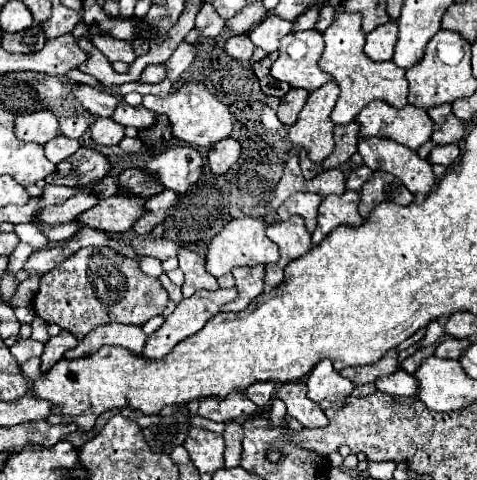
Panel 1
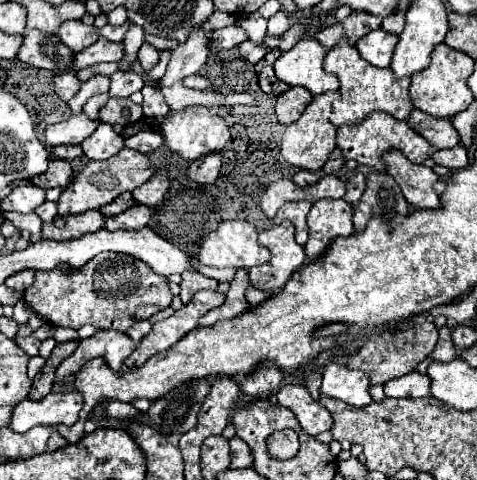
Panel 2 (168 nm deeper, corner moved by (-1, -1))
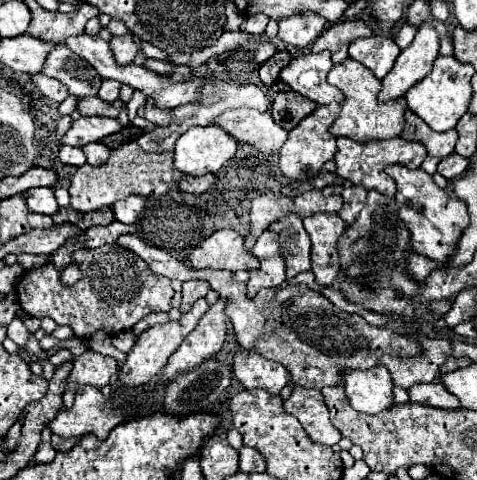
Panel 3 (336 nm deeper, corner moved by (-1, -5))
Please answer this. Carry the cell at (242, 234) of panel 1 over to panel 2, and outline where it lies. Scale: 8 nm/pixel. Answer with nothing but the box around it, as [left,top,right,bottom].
[197,220,271,268]

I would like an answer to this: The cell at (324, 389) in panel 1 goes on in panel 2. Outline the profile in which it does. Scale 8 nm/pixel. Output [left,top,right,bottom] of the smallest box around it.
[321,362,373,406]

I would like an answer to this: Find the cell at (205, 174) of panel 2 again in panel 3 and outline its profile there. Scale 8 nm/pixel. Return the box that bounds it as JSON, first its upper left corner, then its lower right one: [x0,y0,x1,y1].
[179,174,215,192]

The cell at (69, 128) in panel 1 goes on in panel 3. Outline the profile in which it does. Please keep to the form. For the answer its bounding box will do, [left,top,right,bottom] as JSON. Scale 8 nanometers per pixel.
[97,80,121,102]

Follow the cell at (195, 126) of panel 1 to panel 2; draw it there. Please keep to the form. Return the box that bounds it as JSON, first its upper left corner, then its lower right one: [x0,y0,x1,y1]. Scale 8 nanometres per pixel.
[159,106,231,162]

